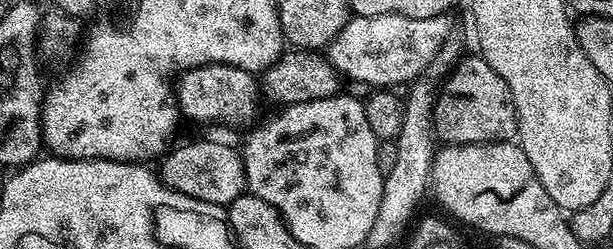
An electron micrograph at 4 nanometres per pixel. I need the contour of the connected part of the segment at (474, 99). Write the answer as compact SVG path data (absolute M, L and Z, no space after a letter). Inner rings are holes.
M480 57L462 58L448 72L437 92L433 130L442 144L467 146L472 143L509 141L517 134L517 110L509 87ZM442 139L442 141L441 141Z

